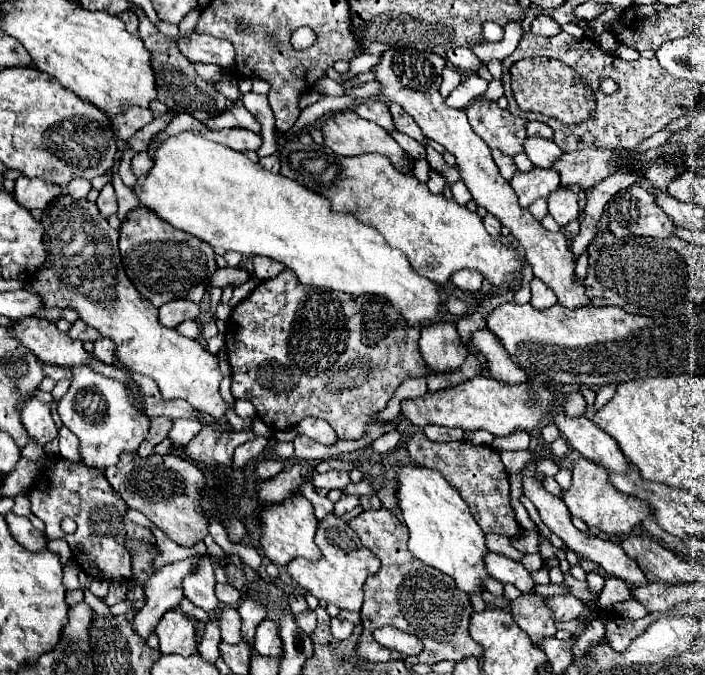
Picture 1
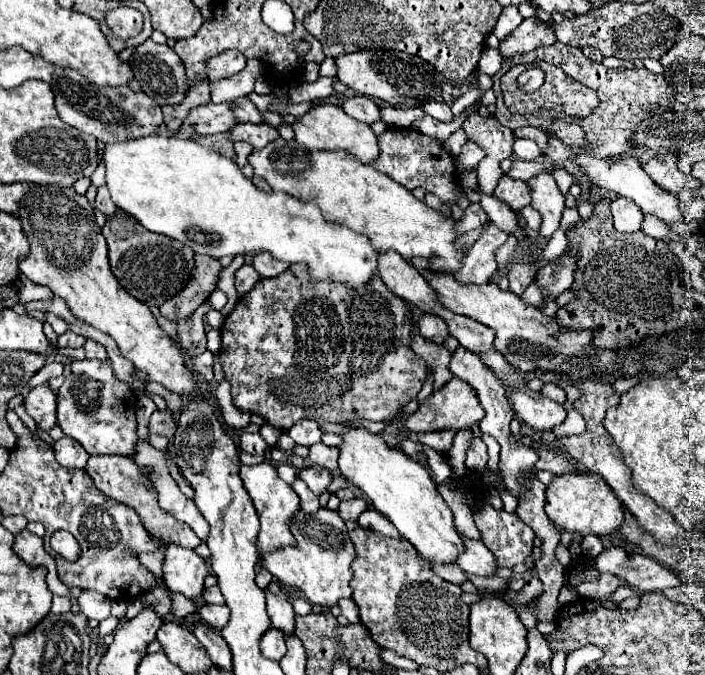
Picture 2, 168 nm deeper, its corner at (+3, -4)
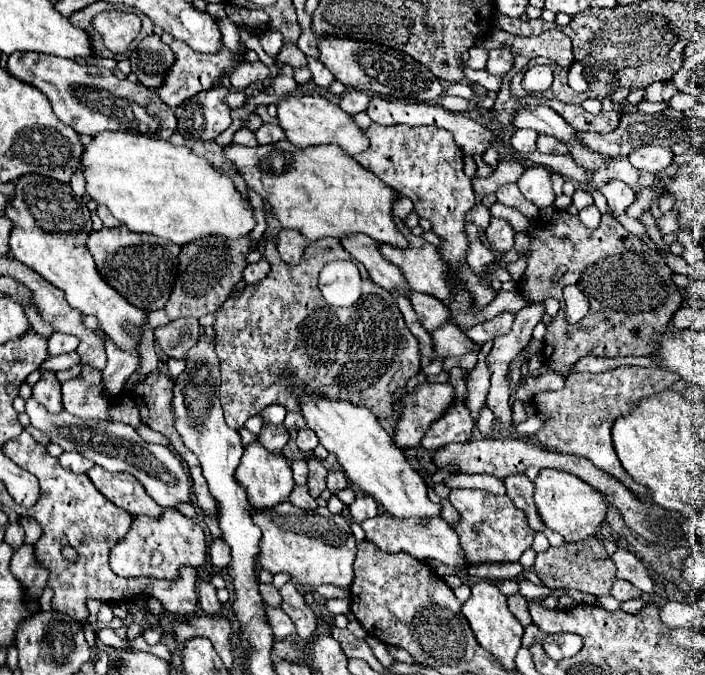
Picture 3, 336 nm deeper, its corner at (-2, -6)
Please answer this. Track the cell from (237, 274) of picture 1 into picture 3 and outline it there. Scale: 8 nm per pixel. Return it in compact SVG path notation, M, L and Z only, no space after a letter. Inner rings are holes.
M265 258L259 260L259 262L255 262L255 264L247 264L247 268L243 270L243 278L245 278L247 284L259 282L259 280L263 280L267 274L269 274L269 262L267 262Z

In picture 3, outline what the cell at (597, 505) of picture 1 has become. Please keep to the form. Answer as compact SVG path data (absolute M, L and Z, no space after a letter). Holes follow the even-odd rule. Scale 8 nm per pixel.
M539 470L533 484L535 484L533 500L539 510L539 518L547 528L559 532L567 542L579 542L597 534L607 512L607 502L603 494L595 492L595 488L575 478L573 474L561 470Z

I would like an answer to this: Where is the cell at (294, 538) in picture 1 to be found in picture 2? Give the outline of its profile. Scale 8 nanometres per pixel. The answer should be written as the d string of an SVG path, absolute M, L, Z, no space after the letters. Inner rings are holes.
M268 462L256 464L256 466L240 466L240 478L244 482L246 492L250 494L254 508L260 518L260 532L256 538L256 548L260 554L274 552L286 546L294 546L294 536L290 534L290 522L300 512L300 498L294 494L292 486L286 484L278 474L276 468Z

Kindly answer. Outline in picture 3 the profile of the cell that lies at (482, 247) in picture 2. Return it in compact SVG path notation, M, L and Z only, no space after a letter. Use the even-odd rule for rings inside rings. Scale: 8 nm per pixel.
M491 218L491 224L487 228L487 238L499 252L507 252L507 250L513 248L515 230L511 228L511 224L507 220Z

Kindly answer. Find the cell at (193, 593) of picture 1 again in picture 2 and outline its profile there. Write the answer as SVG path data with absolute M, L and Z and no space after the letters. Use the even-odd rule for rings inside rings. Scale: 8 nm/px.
M164 544L164 580L172 592L180 592L190 600L198 600L204 592L204 578L208 576L206 562L194 552L176 544Z

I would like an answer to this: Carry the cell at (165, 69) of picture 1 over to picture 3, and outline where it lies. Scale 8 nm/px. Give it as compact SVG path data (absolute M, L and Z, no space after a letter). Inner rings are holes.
M151 34L139 42L131 52L131 70L139 76L139 82L147 88L159 88L165 80L167 70L173 64L173 52L161 42L157 34Z

